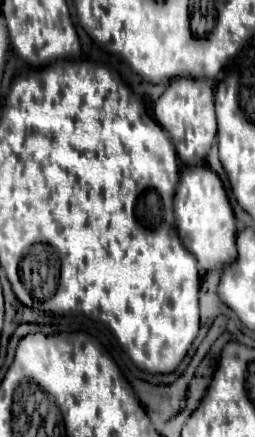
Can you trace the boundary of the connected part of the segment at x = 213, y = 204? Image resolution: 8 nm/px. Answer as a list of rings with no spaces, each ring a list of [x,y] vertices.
[[[182,166],[174,198],[174,214],[178,236],[196,256],[202,276],[212,270],[224,270],[224,266],[236,262],[236,220],[216,172],[212,172],[208,166]]]

